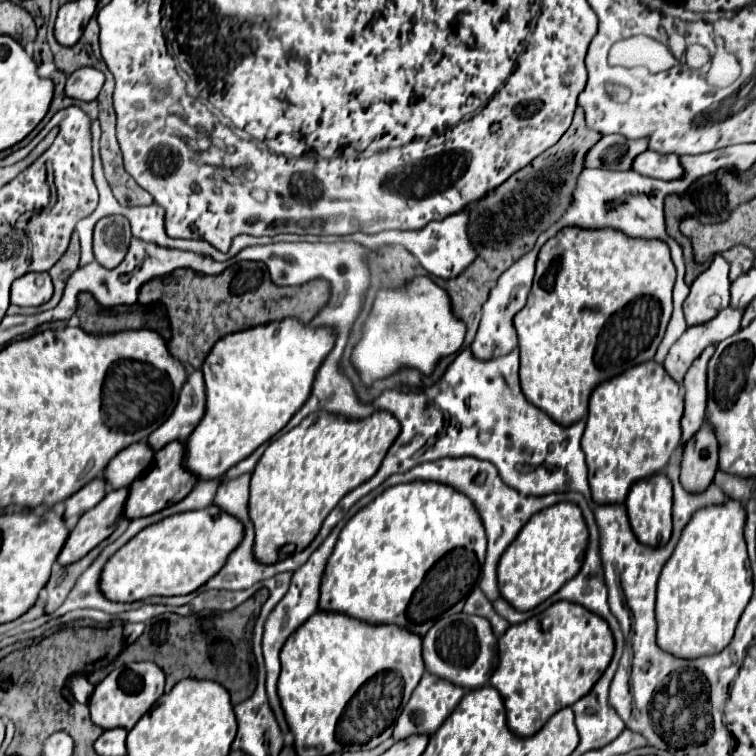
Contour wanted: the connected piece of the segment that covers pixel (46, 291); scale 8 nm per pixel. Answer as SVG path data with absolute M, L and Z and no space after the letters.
M30 272L12 282L12 304L40 306L52 296L52 282L48 272Z

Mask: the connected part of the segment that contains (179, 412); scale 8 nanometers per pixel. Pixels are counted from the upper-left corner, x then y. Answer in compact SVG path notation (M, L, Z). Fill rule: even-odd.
M188 368L188 380L180 392L176 410L148 438L152 450L162 450L168 442L174 440L186 442L192 430L200 424L200 418L204 416L204 406L206 406L206 394L204 394L202 370Z

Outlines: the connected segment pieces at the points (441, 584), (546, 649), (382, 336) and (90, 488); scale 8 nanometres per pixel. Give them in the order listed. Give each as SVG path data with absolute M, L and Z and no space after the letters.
M416 480L392 486L354 514L342 528L320 586L320 610L344 612L372 624L398 624L412 632L426 634L434 624L430 620L440 618L444 610L466 598L476 586L484 564L486 542L488 538L480 514L476 514L476 506L472 506L466 494L440 482Z
M554 602L542 614L532 616L530 620L510 626L506 634L498 640L498 668L494 670L490 684L500 692L506 706L506 722L508 728L516 736L532 736L536 734L552 714L558 710L572 706L582 696L586 696L598 678L608 668L614 654L614 636L604 618L592 614L584 606L574 602Z
M416 278L406 288L380 290L376 294L372 316L364 324L362 340L354 348L352 362L364 384L390 376L402 366L430 374L442 356L448 356L462 346L464 334L466 326L454 318L448 294L430 278Z
M100 476L100 478L94 478L88 486L84 486L82 490L78 490L74 496L70 496L66 500L66 506L64 508L64 520L68 522L68 528L74 528L78 518L88 512L90 508L94 508L108 492L108 484L106 480Z

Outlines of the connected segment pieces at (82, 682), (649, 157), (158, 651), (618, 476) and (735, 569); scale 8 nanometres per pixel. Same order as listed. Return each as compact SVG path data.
M72 676L68 680L68 688L70 688L72 696L81 704L88 704L88 700L92 696L92 690L94 690L94 686L84 676Z
M646 150L644 154L636 156L632 170L660 180L676 180L682 176L682 166L676 154L658 154L652 150Z
M260 588L252 598L228 612L204 610L192 616L160 614L146 624L144 634L126 646L122 654L108 666L108 670L128 664L150 660L156 662L166 674L166 692L184 678L220 682L232 696L232 704L244 702L256 690L256 660L252 654L252 630L260 608L268 600L268 588Z
M654 360L642 362L640 366L596 386L582 436L594 502L624 502L634 482L658 474L682 440L682 414L684 398L678 382L674 382L664 366Z
M726 500L724 504L712 504L696 510L690 522L684 526L682 536L674 548L674 554L664 564L658 594L656 594L656 622L658 622L658 646L680 658L700 658L724 650L732 636L736 622L740 620L746 604L752 598L752 570L744 540L746 508L740 502Z

